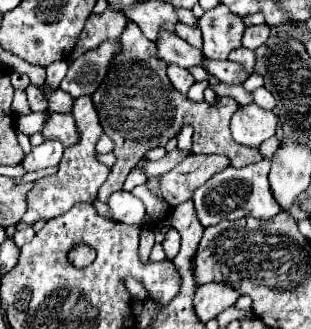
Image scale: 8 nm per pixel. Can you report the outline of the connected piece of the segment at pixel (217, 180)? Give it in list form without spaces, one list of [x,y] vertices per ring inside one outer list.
[[[261,160],[245,168],[227,166],[223,172],[211,176],[201,188],[197,188],[193,194],[193,204],[203,228],[219,224],[221,220],[237,220],[245,216],[253,216],[261,220],[269,220],[277,216],[281,212],[281,206],[277,204],[277,200],[273,200],[273,194],[269,188],[269,180],[267,180],[269,166],[271,166],[271,160]]]

